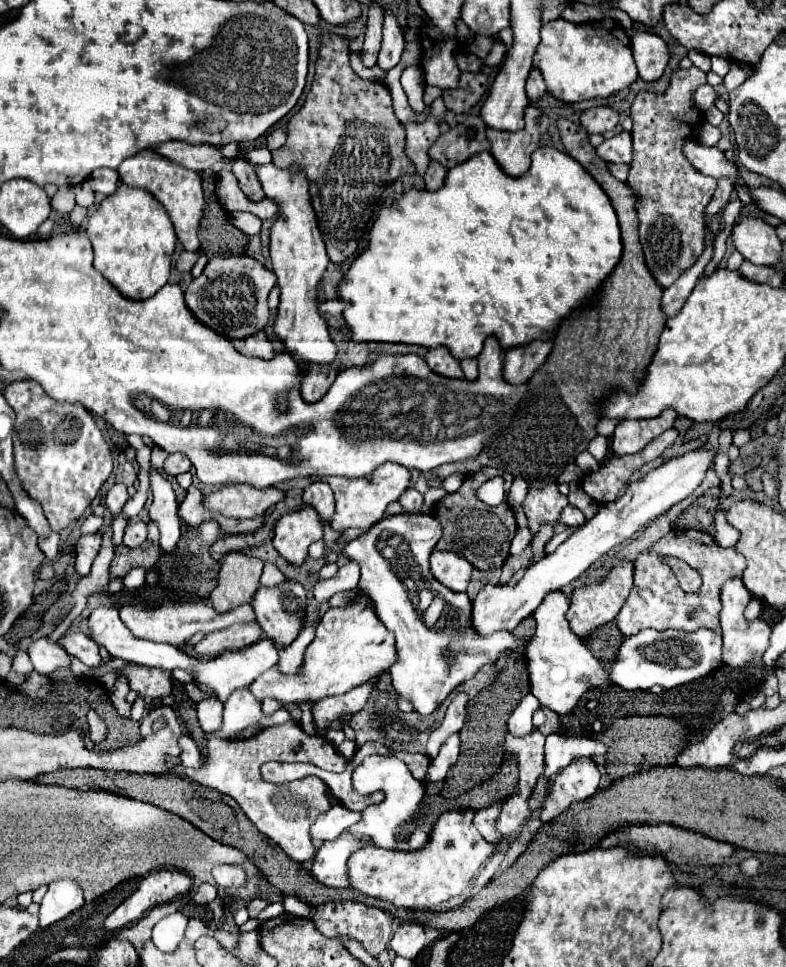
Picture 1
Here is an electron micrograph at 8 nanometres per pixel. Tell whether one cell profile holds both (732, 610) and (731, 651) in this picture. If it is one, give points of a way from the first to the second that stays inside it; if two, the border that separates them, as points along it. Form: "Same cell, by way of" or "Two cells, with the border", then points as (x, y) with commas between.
Same cell, by way of (729, 634)

